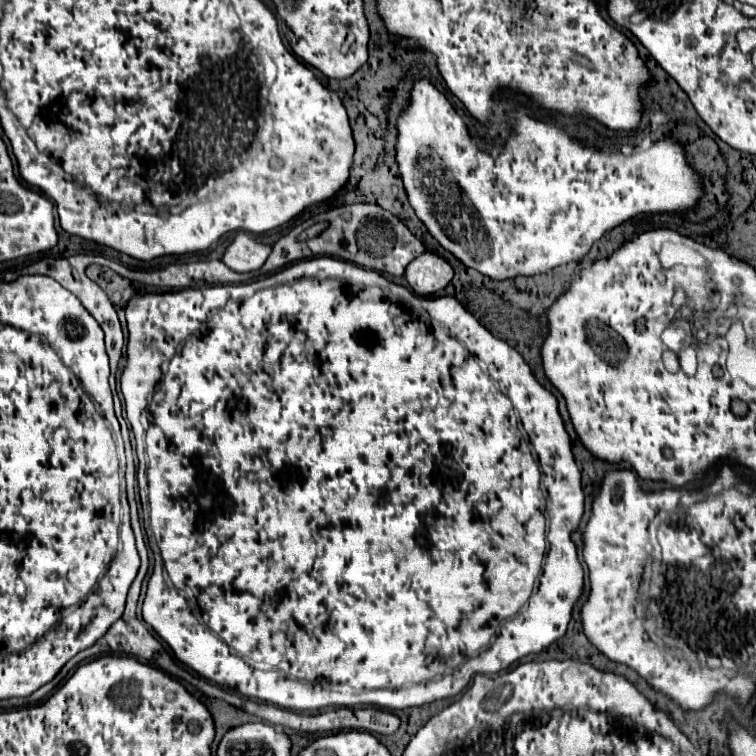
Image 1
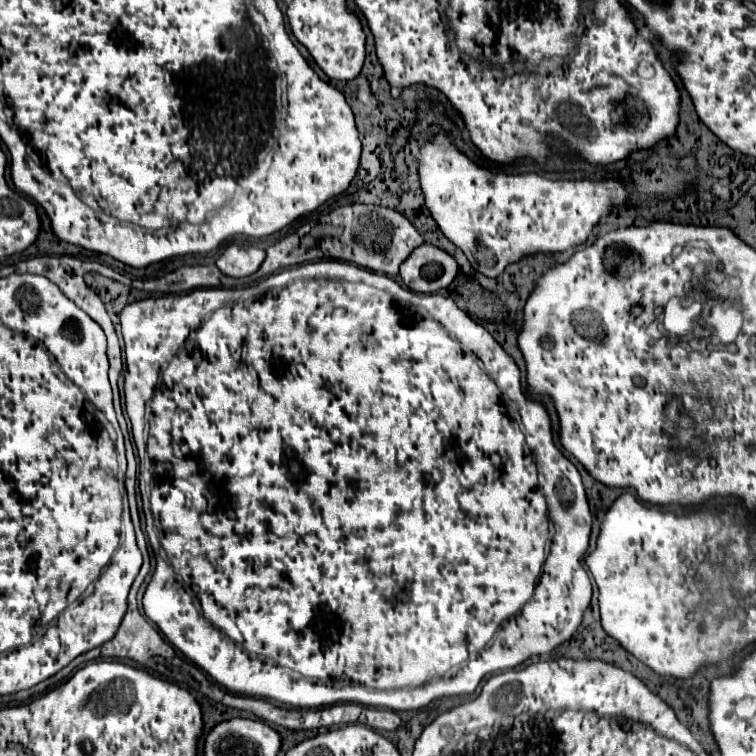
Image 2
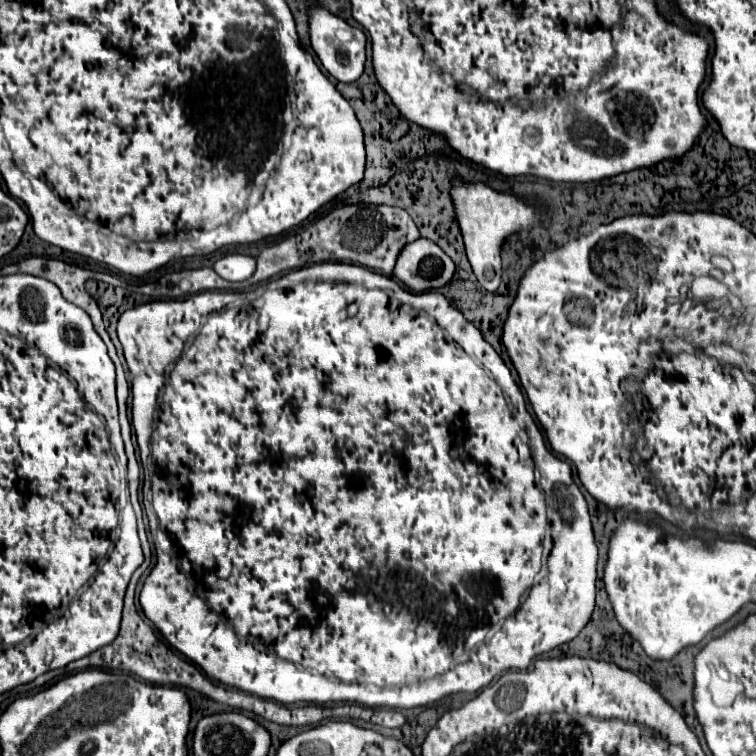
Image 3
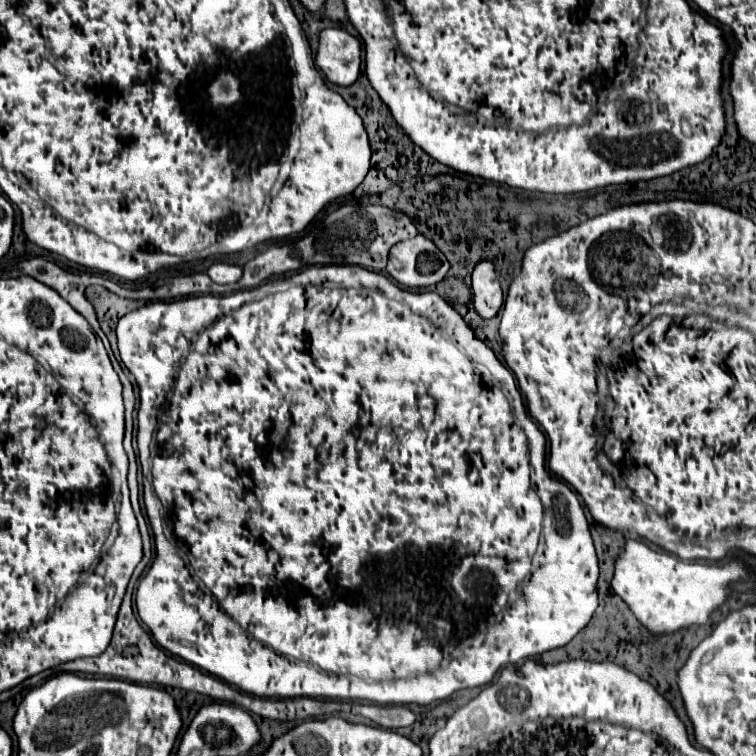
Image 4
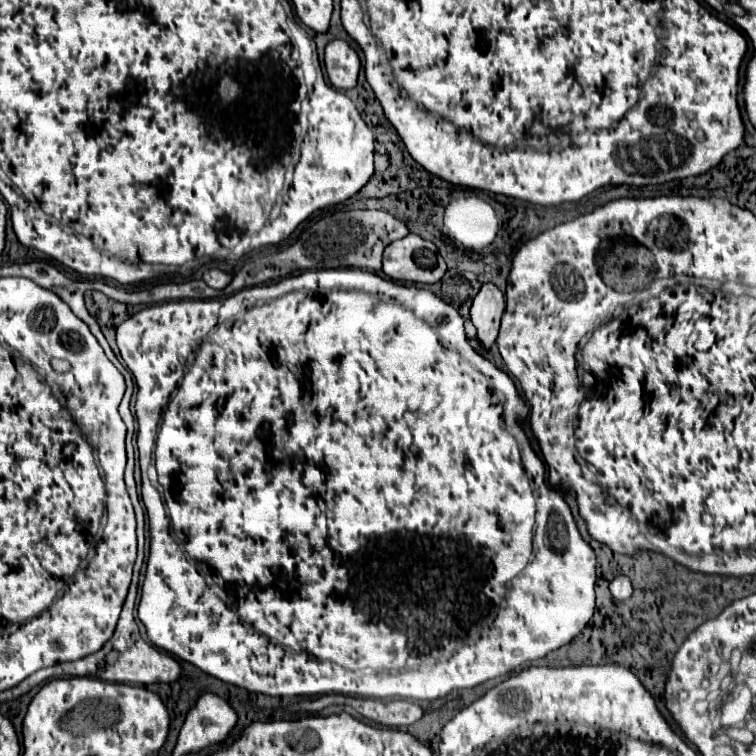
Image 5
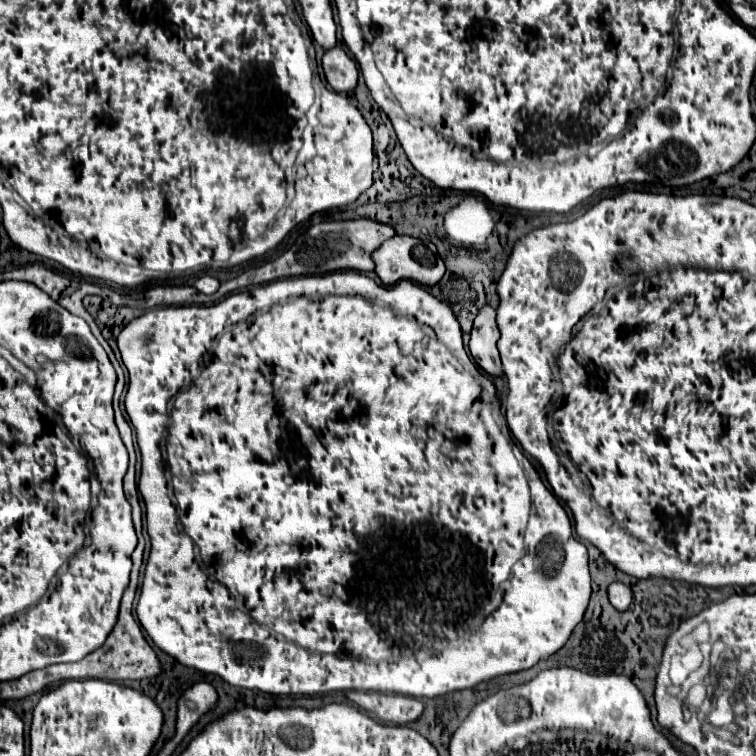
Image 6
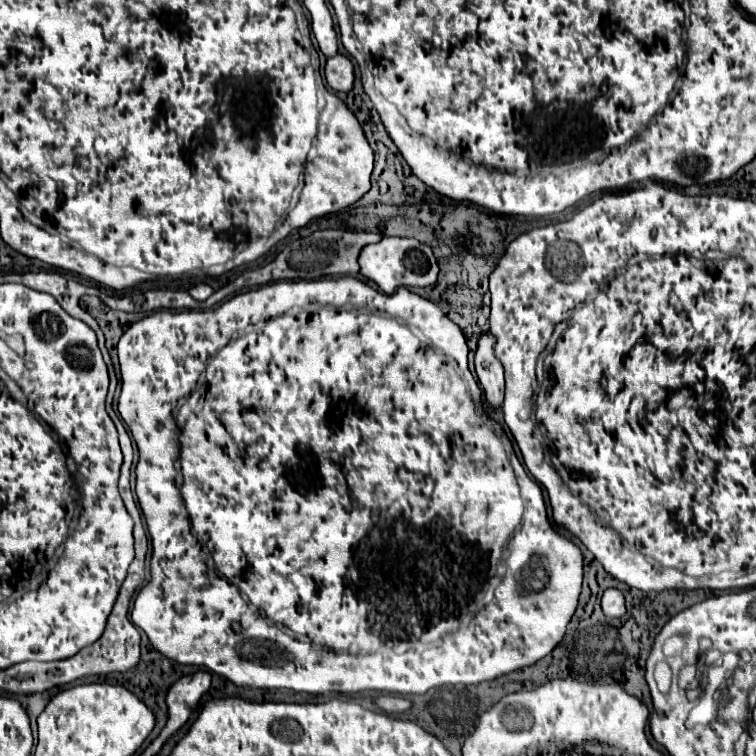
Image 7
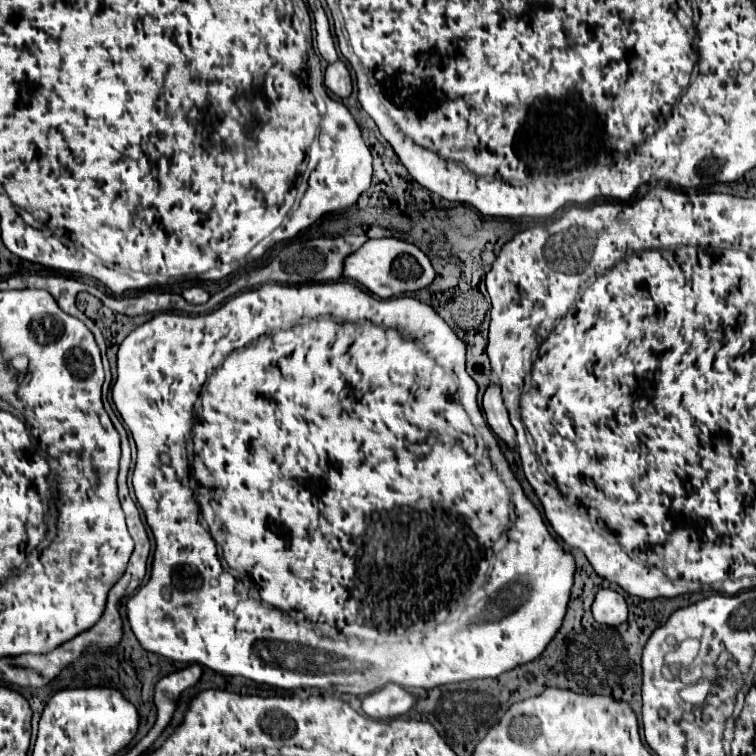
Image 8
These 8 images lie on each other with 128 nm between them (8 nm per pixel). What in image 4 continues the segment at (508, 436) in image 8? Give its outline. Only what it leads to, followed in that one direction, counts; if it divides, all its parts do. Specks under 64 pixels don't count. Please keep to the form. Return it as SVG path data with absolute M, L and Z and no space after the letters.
M478 262L472 274L472 290L474 290L474 310L482 320L492 320L502 304L504 294L500 282L496 278L492 262Z

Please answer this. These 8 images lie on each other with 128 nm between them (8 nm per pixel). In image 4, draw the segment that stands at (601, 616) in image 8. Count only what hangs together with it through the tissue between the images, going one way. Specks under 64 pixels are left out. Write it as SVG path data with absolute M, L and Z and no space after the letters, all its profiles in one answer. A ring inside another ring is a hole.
M628 540L624 552L616 560L612 590L630 606L642 627L652 634L662 634L708 622L712 610L726 600L728 584L746 576L748 572L742 568L740 560L734 560L728 566L682 562L666 552L652 550L638 540ZM648 562L652 562L652 568Z

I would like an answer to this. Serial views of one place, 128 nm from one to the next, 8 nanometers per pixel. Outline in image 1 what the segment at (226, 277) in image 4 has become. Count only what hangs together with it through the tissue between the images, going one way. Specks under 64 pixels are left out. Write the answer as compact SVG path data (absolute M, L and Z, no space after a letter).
M240 232L232 244L226 248L222 262L234 272L252 272L258 270L270 256L270 246L258 244L250 234Z

